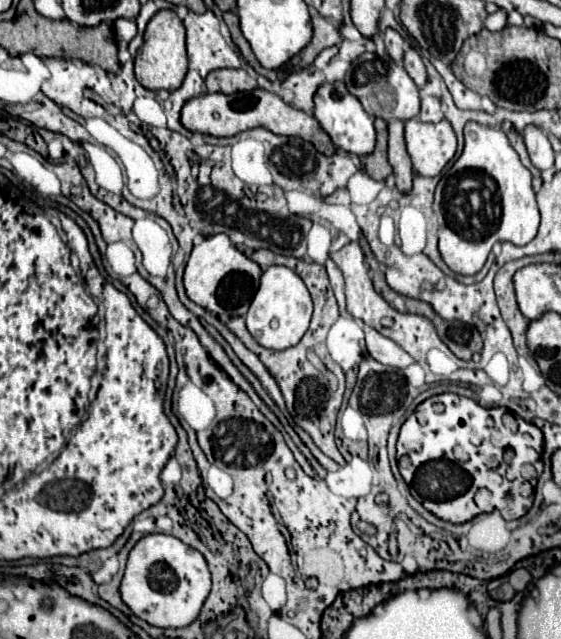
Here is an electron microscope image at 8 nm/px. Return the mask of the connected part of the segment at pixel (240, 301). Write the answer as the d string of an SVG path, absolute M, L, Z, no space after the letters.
M213 235L205 237L199 245L193 247L191 257L187 261L185 269L185 289L187 297L201 305L207 311L213 311L217 315L229 315L229 317L241 317L247 313L253 295L259 287L261 267L247 259L231 241L227 235Z

